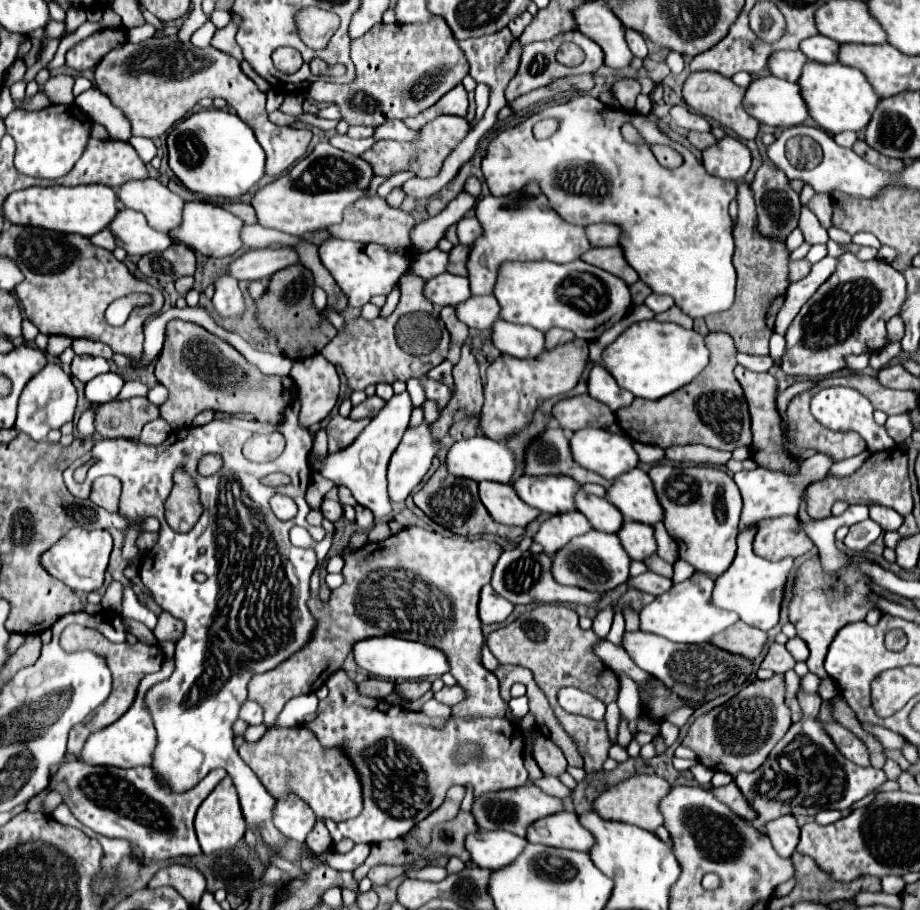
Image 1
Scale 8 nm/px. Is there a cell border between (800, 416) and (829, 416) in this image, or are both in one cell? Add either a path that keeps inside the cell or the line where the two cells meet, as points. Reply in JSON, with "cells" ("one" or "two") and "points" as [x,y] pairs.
{"cells":"two","points":[[819,389],[819,392],[811,401],[811,413],[814,415],[814,418],[825,427],[830,428],[830,430],[857,432],[866,441],[867,449]]}

